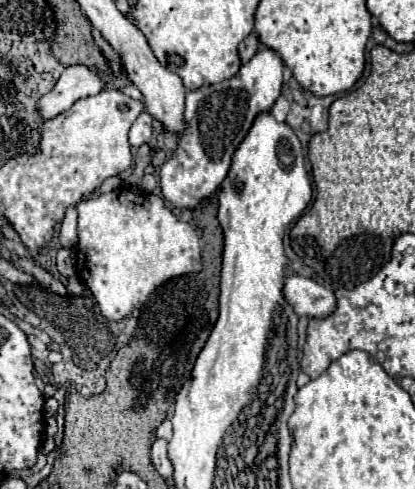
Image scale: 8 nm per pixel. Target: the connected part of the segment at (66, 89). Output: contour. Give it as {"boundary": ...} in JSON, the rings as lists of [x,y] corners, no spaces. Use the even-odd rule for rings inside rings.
{"boundary":[[[67,65],[55,83],[53,91],[43,95],[39,101],[39,113],[45,119],[57,117],[59,113],[73,107],[79,99],[97,95],[105,89],[105,81],[87,65]]]}

